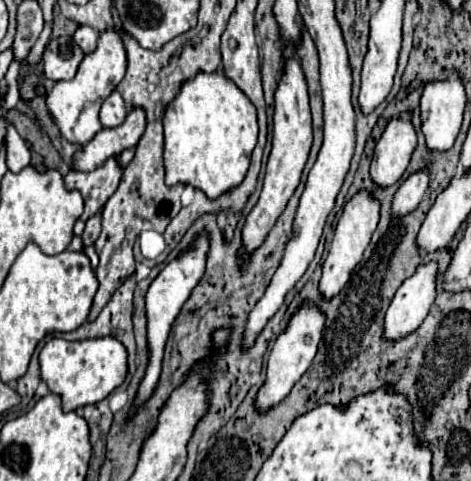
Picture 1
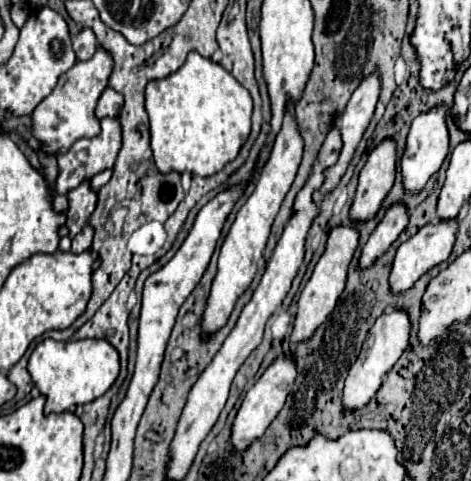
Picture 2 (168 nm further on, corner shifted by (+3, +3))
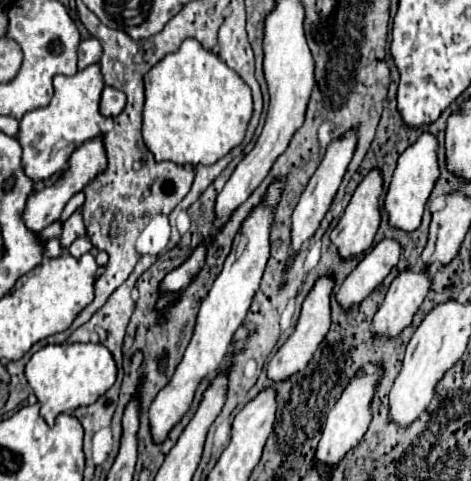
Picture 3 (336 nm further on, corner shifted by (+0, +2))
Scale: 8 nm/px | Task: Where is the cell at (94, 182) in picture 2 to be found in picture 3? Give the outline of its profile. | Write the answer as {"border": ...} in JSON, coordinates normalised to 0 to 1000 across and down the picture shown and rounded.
{"border":[[[172,397],[157,405],[130,443],[130,459],[140,459],[180,418],[180,403]]]}

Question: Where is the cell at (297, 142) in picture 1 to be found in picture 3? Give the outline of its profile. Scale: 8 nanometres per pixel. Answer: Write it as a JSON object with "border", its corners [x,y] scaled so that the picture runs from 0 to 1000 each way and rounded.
{"border":[[[580,372],[580,380],[567,389],[558,418],[529,443],[529,451],[516,459],[507,484],[499,489],[495,514],[478,538],[473,563],[465,568],[465,576],[456,580],[452,597],[444,601],[439,617],[427,630],[414,692],[389,738],[389,751],[376,759],[372,780],[338,813],[338,821],[329,825],[329,834],[316,850],[321,904],[329,917],[346,917],[355,909],[363,888],[372,879],[380,879],[380,871],[397,859],[423,792],[431,784],[439,784],[444,775],[461,771],[465,759],[478,751],[495,692],[512,676],[516,659],[524,655],[533,622],[537,622],[541,605],[550,601],[550,584],[554,584],[558,559],[571,538],[571,480],[575,480],[575,464],[580,464],[580,439],[597,414],[601,389],[605,389],[605,380],[597,372]]]}

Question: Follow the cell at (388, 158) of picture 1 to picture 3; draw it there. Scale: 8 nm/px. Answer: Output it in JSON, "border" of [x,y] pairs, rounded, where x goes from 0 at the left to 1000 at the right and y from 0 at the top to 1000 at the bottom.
{"border":[[[792,347],[779,368],[771,368],[771,376],[762,380],[762,389],[754,393],[728,451],[720,455],[720,464],[711,468],[711,476],[703,480],[703,505],[715,514],[724,534],[741,534],[741,530],[758,530],[775,518],[788,514],[792,493],[805,476],[809,464],[809,439],[805,439],[805,410],[813,401],[813,356],[805,347]]]}

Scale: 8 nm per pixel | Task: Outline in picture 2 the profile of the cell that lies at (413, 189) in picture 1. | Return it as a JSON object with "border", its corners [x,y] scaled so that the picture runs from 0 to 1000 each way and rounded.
{"border":[[[837,424],[820,437],[815,457],[798,470],[798,478],[786,486],[777,511],[769,516],[760,557],[786,557],[824,516],[828,507],[849,491],[849,482],[866,466],[866,445],[854,424]]]}

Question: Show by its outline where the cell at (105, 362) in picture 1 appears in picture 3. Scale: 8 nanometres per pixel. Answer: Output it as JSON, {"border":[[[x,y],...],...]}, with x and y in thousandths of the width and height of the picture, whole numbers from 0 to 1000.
{"border":[[[134,713],[100,717],[66,738],[53,759],[57,792],[87,838],[91,871],[113,884],[125,859],[151,859],[163,846],[202,838],[227,809],[240,805],[248,759],[236,730],[219,713]]]}

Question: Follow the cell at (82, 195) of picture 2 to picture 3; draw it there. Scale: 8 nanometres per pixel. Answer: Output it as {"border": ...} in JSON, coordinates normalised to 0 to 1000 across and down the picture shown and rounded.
{"border":[[[163,435],[138,464],[134,464],[134,489],[130,489],[130,509],[142,518],[163,493],[180,489],[180,464],[176,464],[176,443]]]}

